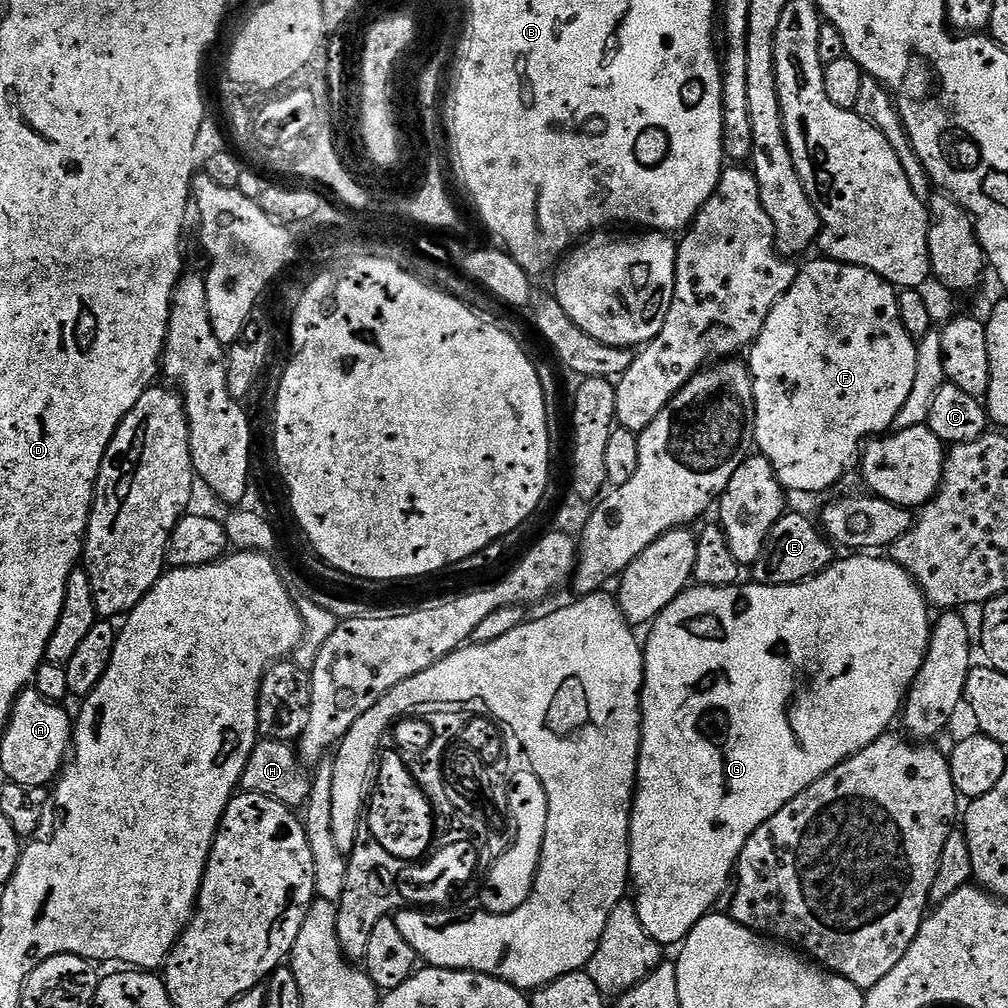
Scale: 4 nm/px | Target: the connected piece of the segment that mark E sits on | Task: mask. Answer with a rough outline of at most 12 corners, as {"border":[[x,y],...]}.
{"border":[[785,511],[751,579],[797,584],[825,572],[834,545],[807,516]]}

